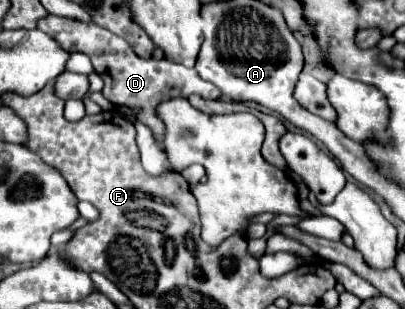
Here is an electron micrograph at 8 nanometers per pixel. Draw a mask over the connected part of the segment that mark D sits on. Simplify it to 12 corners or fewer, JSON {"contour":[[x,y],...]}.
{"contour":[[47,16],[39,30],[89,56],[103,96],[135,108],[163,146],[157,106],[221,98],[193,68],[139,58],[93,22]]}

